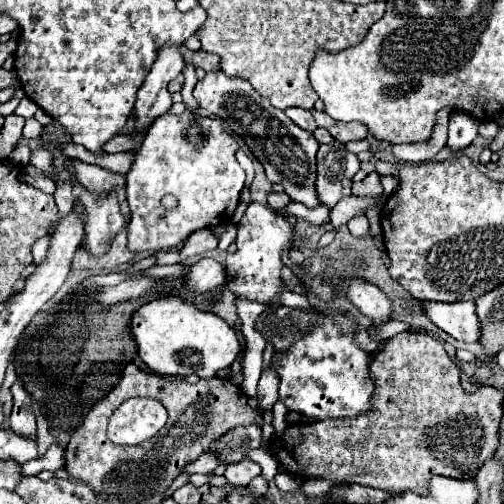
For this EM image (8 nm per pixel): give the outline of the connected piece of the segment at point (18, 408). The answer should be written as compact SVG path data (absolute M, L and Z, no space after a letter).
M16 381L12 385L12 395L14 395L14 409L10 415L10 429L16 431L18 435L36 439L36 421L34 421L34 411L32 411L32 399L30 399L28 391L24 389L22 381Z

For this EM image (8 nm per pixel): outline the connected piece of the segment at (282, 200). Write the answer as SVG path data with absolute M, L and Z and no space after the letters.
M274 191L268 193L268 207L270 207L270 209L278 211L278 209L282 209L282 207L288 205L288 203L290 203L288 195L284 195L284 193L274 193Z

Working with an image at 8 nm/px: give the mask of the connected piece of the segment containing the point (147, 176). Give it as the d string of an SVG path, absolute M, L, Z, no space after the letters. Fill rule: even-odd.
M160 115L152 123L142 147L138 149L132 169L126 175L126 195L132 211L132 219L128 225L128 249L132 253L176 249L192 233L228 223L240 203L240 193L246 181L244 169L234 157L236 149L238 141L226 131L220 119L200 115ZM164 195L174 195L178 199L178 207L166 209L162 205Z

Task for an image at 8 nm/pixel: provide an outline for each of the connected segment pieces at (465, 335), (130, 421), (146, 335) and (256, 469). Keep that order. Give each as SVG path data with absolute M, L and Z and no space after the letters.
M456 301L456 303L422 303L424 315L446 331L450 337L462 343L482 347L482 327L476 315L474 301Z
M132 397L110 417L108 437L116 445L138 445L156 435L166 423L166 409L156 399Z
M158 297L132 313L130 333L140 349L140 359L160 377L200 373L212 377L220 369L230 367L238 357L240 343L234 329L218 315L198 309L198 305L178 297Z
M240 461L234 465L228 465L224 477L232 485L248 485L256 475L260 475L260 465L254 461Z

